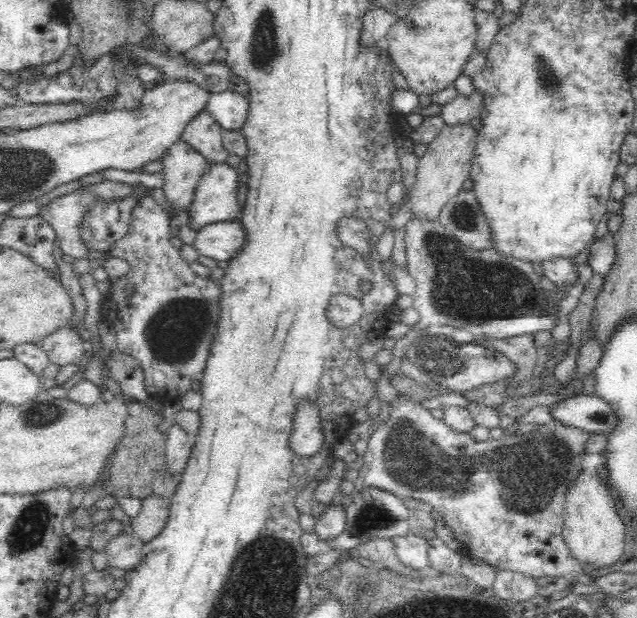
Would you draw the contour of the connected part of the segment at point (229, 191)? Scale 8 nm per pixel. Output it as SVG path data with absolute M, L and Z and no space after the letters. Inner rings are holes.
M227 162L209 163L198 181L193 201L188 207L191 229L199 231L204 225L231 221L240 216L237 203L239 173Z

